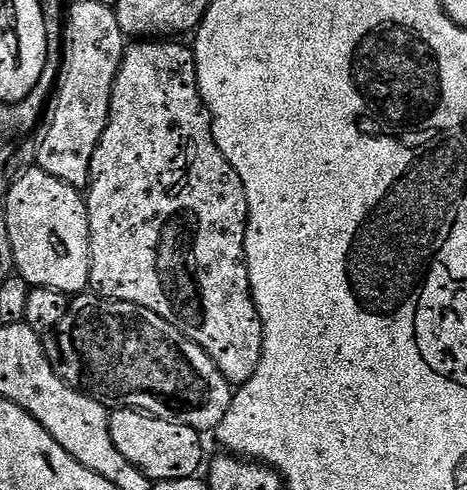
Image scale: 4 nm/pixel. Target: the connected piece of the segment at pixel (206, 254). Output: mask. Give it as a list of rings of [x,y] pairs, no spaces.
[[[141,39],[125,50],[125,58],[111,91],[107,127],[103,131],[103,139],[99,139],[99,147],[95,147],[95,155],[91,159],[91,180],[84,194],[89,216],[89,289],[106,301],[126,301],[155,311],[155,315],[167,319],[167,323],[174,325],[188,341],[203,347],[230,385],[240,387],[255,375],[255,371],[259,371],[259,359],[263,355],[263,323],[257,304],[253,302],[249,268],[245,262],[245,226],[249,224],[247,191],[243,187],[243,179],[239,179],[235,167],[227,163],[213,138],[213,114],[201,97],[197,60],[192,48],[188,44],[177,44],[181,43],[173,39]]]

